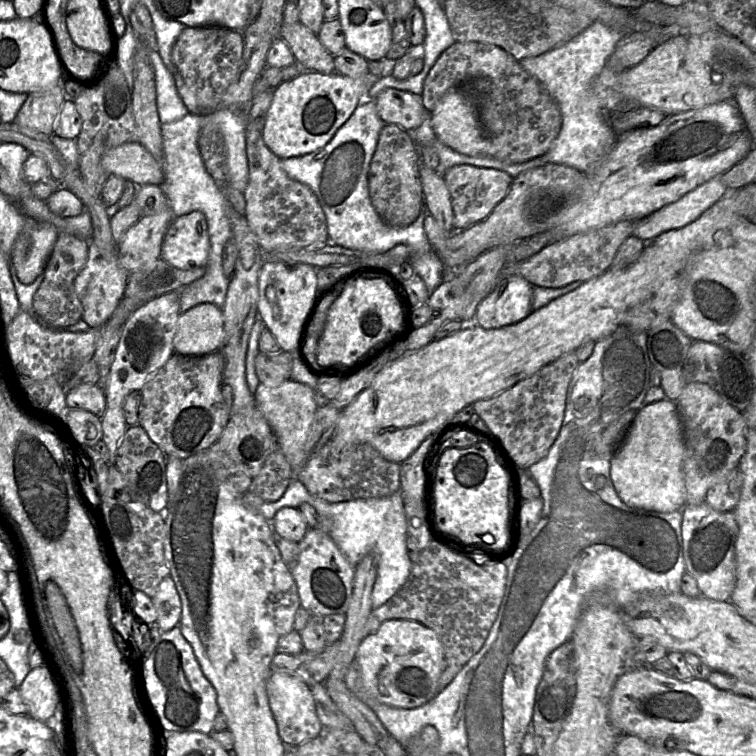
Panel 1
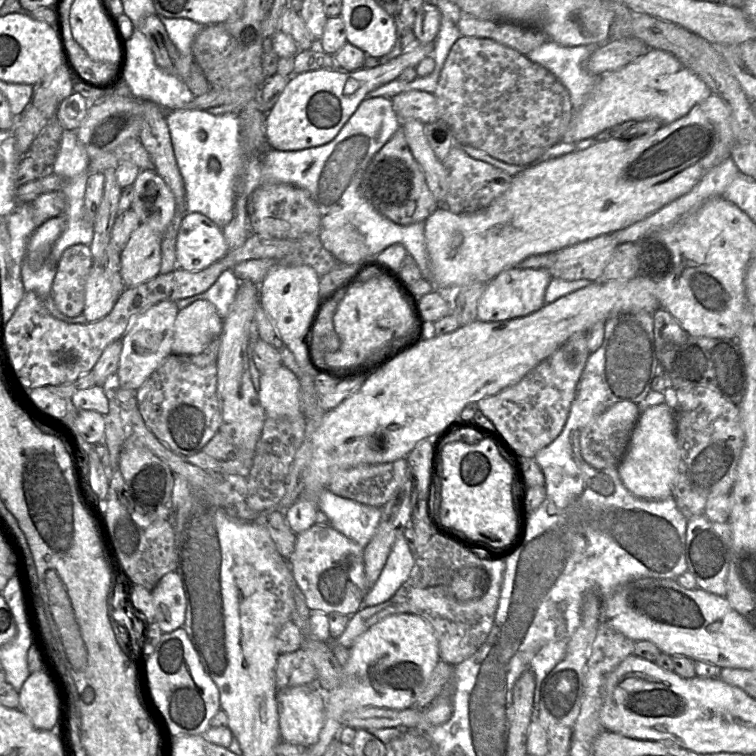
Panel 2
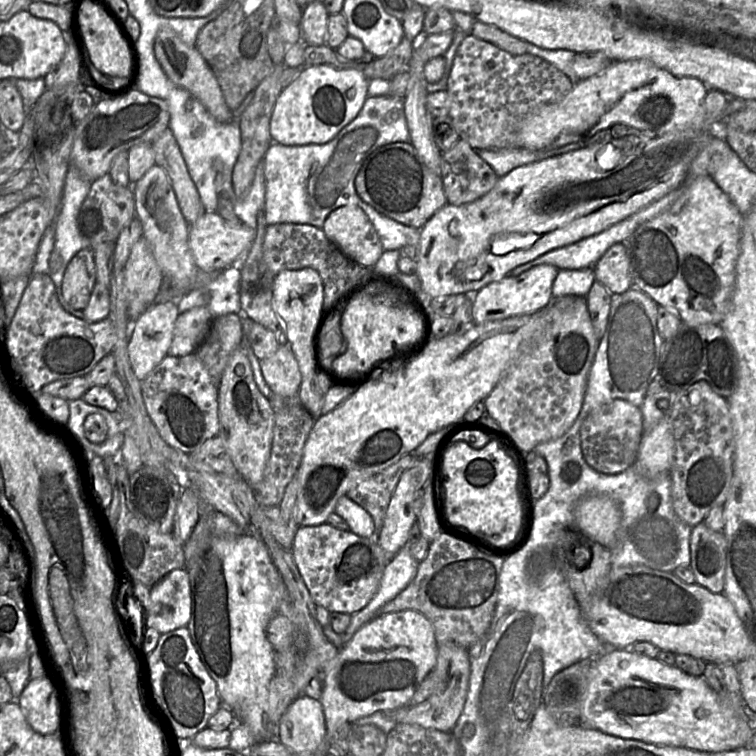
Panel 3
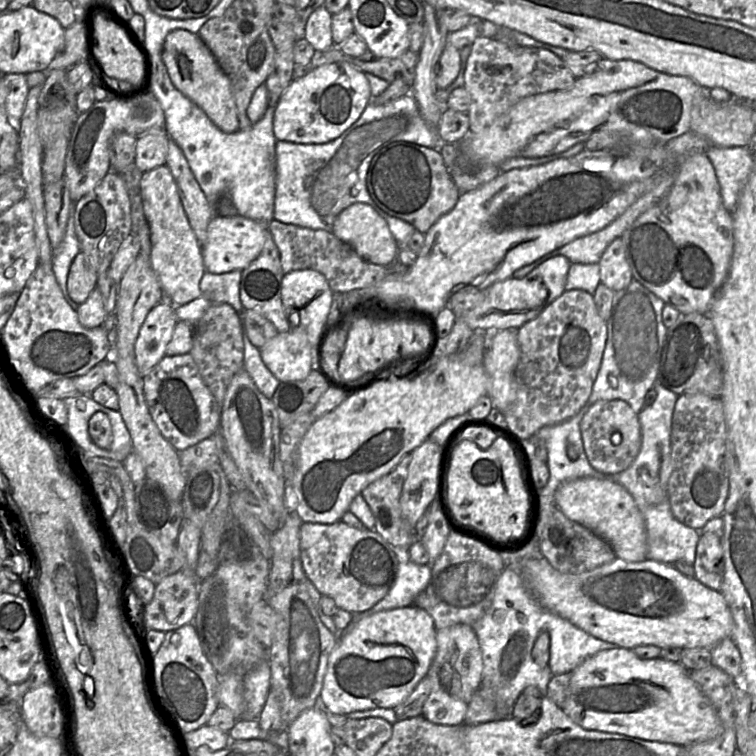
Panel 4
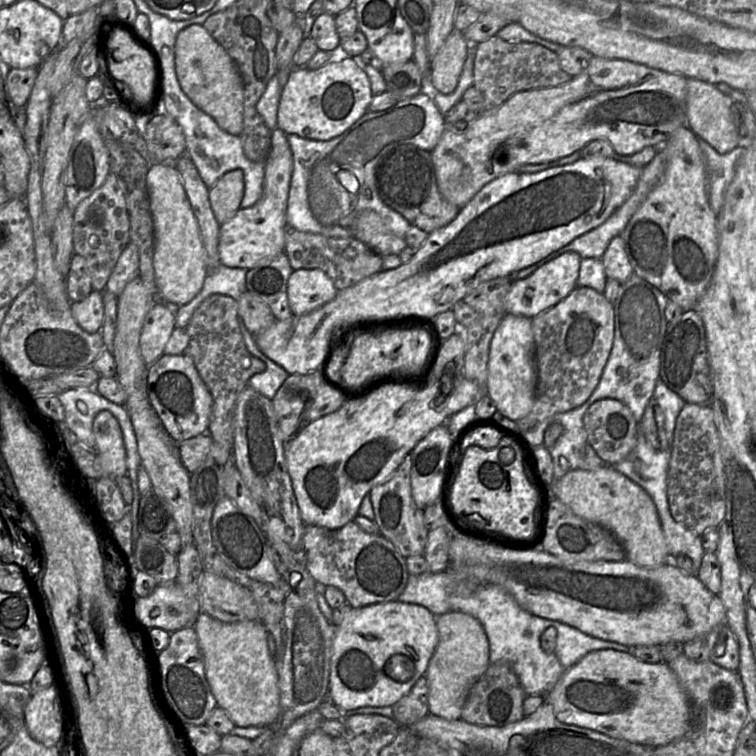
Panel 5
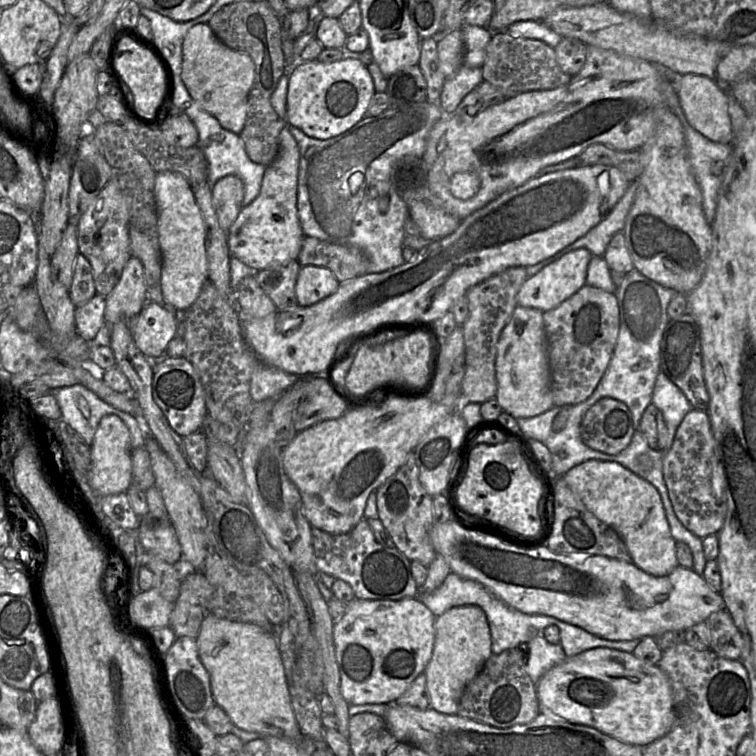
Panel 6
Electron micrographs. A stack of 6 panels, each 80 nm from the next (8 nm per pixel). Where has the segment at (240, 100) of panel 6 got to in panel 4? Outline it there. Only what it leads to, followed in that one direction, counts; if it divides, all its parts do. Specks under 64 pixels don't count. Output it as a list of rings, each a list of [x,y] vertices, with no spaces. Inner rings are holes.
[[[184,29],[171,31],[165,38],[162,60],[174,86],[198,105],[225,133],[239,130],[239,118],[230,80],[198,34]]]

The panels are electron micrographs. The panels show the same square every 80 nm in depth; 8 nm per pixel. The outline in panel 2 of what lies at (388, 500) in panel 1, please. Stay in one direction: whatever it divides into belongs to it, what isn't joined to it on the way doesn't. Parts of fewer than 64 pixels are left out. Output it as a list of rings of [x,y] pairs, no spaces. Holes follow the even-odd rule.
[[[327,489],[317,495],[319,511],[327,515],[330,526],[365,548],[376,533],[382,510],[333,494]],[[402,533],[396,538],[375,584],[366,593],[363,607],[379,605],[389,600],[408,579],[414,564],[415,556]]]

